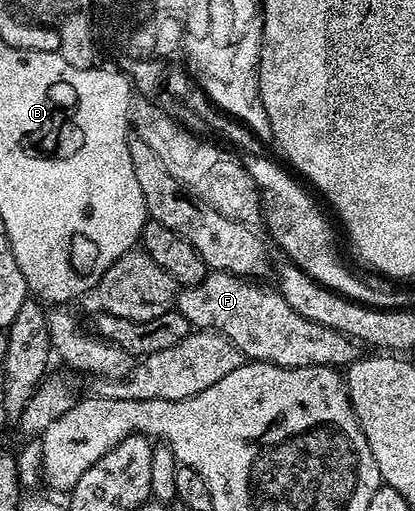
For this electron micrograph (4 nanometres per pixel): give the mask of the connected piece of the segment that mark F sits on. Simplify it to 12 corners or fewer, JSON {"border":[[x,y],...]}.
{"border":[[211,271],[178,292],[192,328],[248,360],[342,368],[357,343],[278,290]]}

